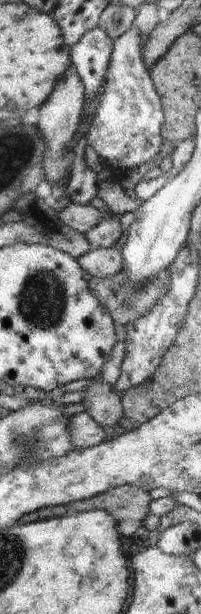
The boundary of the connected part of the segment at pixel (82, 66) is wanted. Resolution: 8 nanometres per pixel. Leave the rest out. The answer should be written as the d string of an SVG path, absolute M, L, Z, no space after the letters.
M99 26L91 28L69 52L84 86L85 104L100 93L113 52L114 39Z

